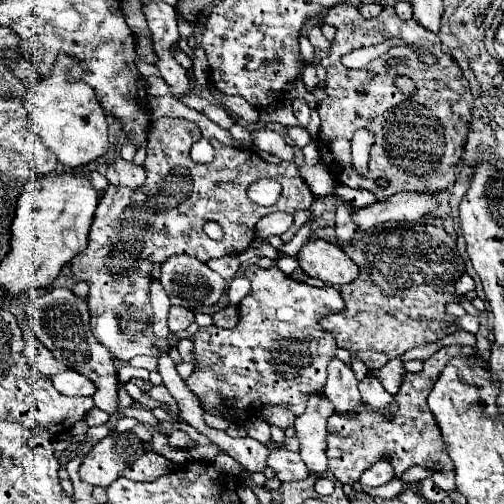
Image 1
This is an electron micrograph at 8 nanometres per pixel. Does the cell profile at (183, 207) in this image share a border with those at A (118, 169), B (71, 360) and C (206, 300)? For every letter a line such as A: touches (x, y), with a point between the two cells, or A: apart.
A: touches (129, 186)
B: touches (94, 335)
C: touches (186, 255)

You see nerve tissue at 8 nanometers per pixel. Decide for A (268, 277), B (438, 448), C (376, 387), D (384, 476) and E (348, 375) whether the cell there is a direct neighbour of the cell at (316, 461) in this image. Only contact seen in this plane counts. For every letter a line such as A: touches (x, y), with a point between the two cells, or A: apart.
A: touches (306, 403)
B: touches (326, 440)
C: apart
D: apart
E: touches (329, 400)

